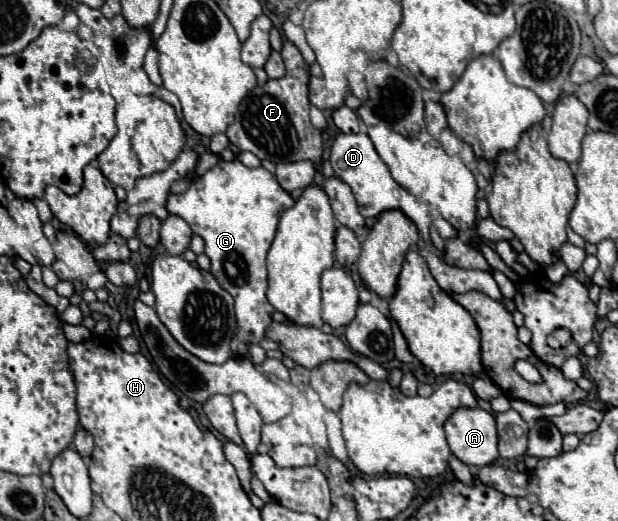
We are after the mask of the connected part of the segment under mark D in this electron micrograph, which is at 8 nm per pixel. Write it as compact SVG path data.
M355 133L355 135L337 135L333 139L331 145L331 157L329 157L335 175L339 179L343 179L359 205L359 213L369 219L369 217L377 217L381 211L387 209L401 209L421 231L421 235L427 239L429 237L429 225L431 225L431 215L429 215L429 205L425 205L423 201L417 201L417 197L413 197L407 189L403 189L389 173L387 165L383 163L383 159L377 155L371 139L367 137L367 133Z

